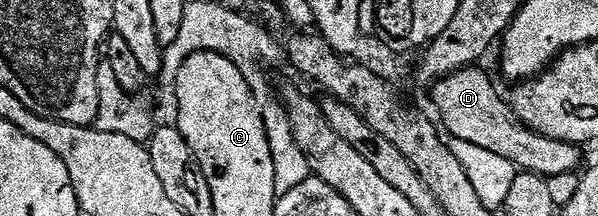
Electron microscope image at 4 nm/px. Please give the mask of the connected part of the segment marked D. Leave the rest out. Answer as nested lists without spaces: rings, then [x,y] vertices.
[[[476,66],[462,67],[460,71],[452,71],[446,79],[432,84],[433,103],[441,114],[444,130],[448,134],[450,131],[453,139],[471,141],[471,145],[479,145],[479,149],[491,149],[491,153],[498,157],[507,157],[507,161],[516,163],[522,172],[544,177],[576,172],[581,163],[582,148],[576,143],[552,139],[526,127],[513,112],[506,96],[504,99],[499,95],[496,85],[477,70]]]

